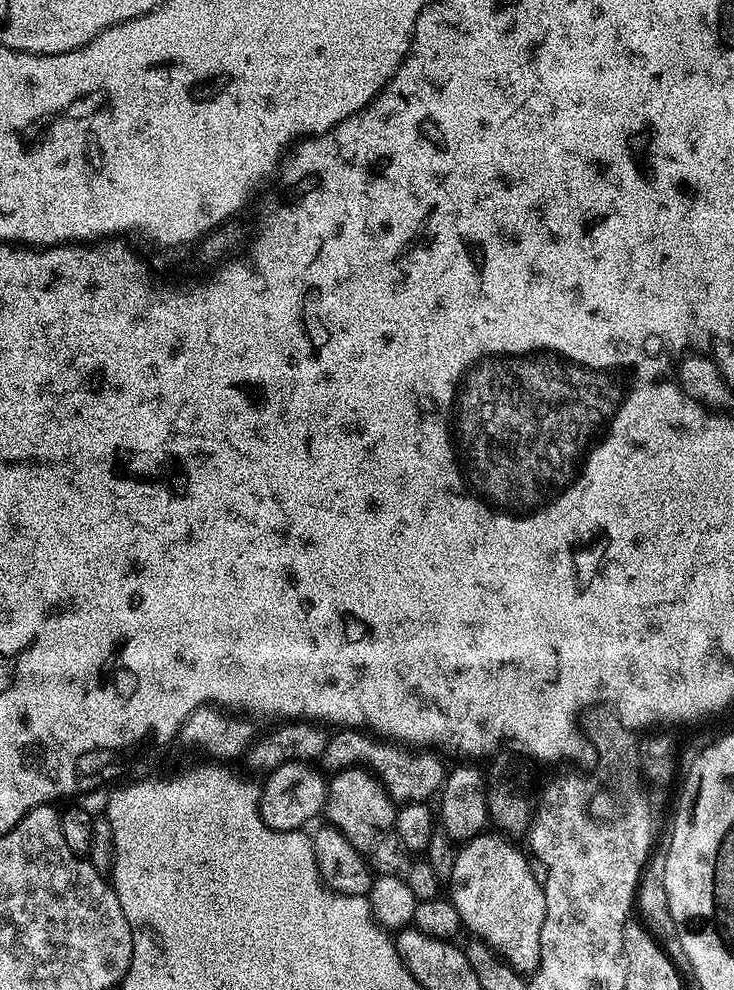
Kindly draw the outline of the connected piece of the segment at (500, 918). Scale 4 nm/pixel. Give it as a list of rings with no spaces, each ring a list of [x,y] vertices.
[[[481,834],[475,836],[473,840],[461,843],[459,845],[458,851],[456,853],[456,861],[454,862],[454,870],[452,871],[450,877],[450,885],[452,884],[452,893],[450,893],[450,899],[453,906],[458,910],[460,915],[460,923],[465,929],[468,928],[472,931],[471,935],[477,940],[482,940],[484,943],[488,944],[494,951],[502,957],[505,962],[510,965],[515,972],[521,974],[531,974],[536,971],[536,967],[540,965],[540,939],[542,938],[542,922],[546,918],[546,898],[544,897],[544,885],[539,884],[534,880],[531,874],[531,866],[529,864],[529,857],[527,855],[523,856],[522,853],[516,849],[517,845],[513,841],[499,835],[491,834]]]

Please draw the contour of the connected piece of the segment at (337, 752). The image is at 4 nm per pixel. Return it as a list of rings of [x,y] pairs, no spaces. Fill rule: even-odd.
[[[341,727],[339,730],[333,731],[326,742],[326,750],[322,750],[318,764],[325,773],[335,774],[346,770],[347,768],[362,768],[372,773],[388,796],[397,805],[405,804],[423,804],[431,801],[439,793],[444,786],[444,778],[446,775],[446,767],[440,760],[441,757],[432,750],[413,750],[408,746],[401,746],[395,742],[389,742],[383,738],[377,738],[375,735],[369,734],[364,730],[354,728]]]

